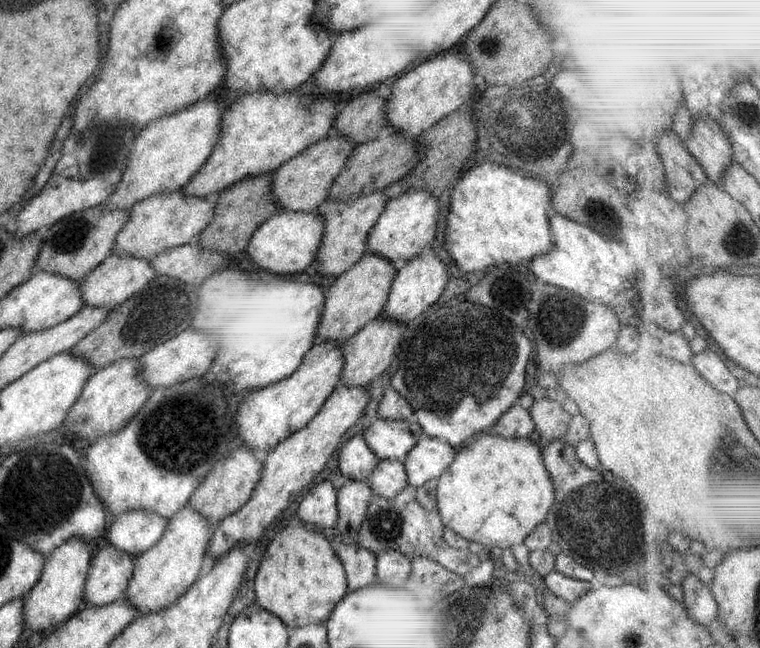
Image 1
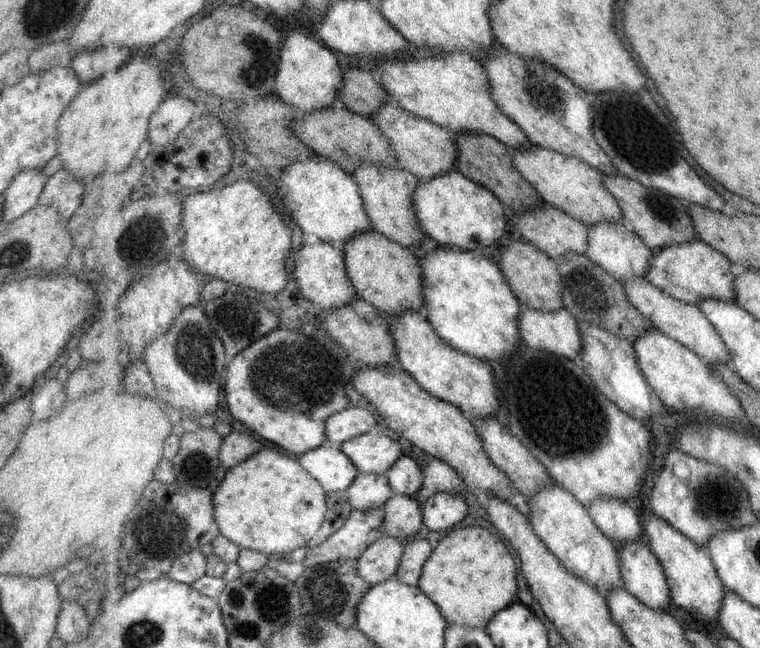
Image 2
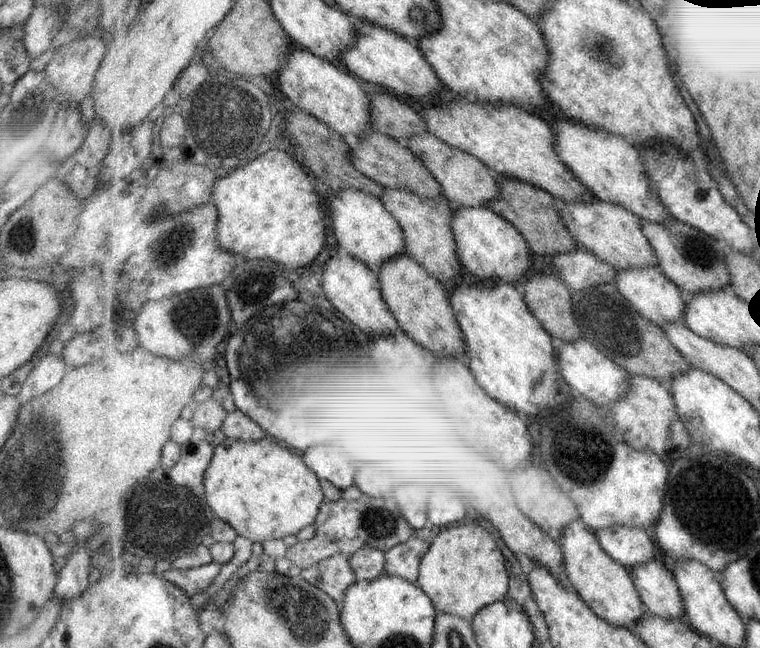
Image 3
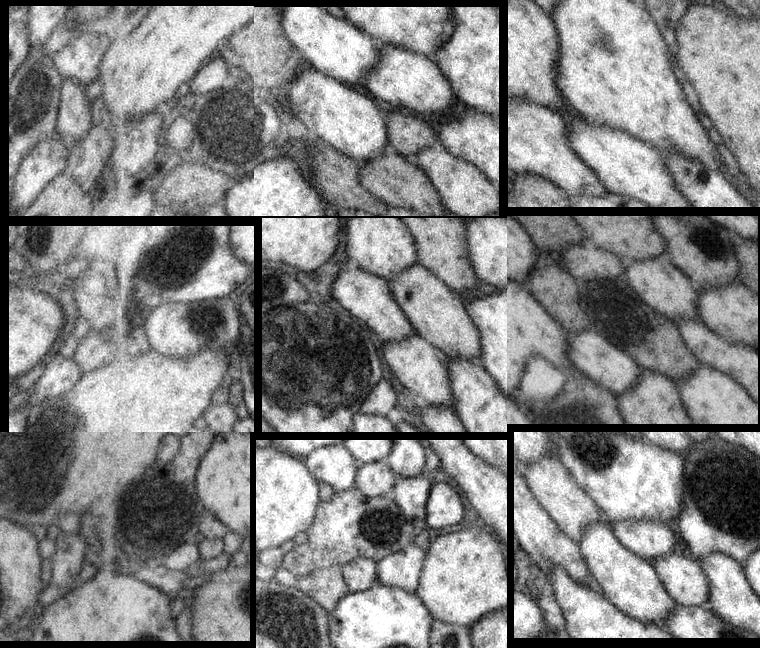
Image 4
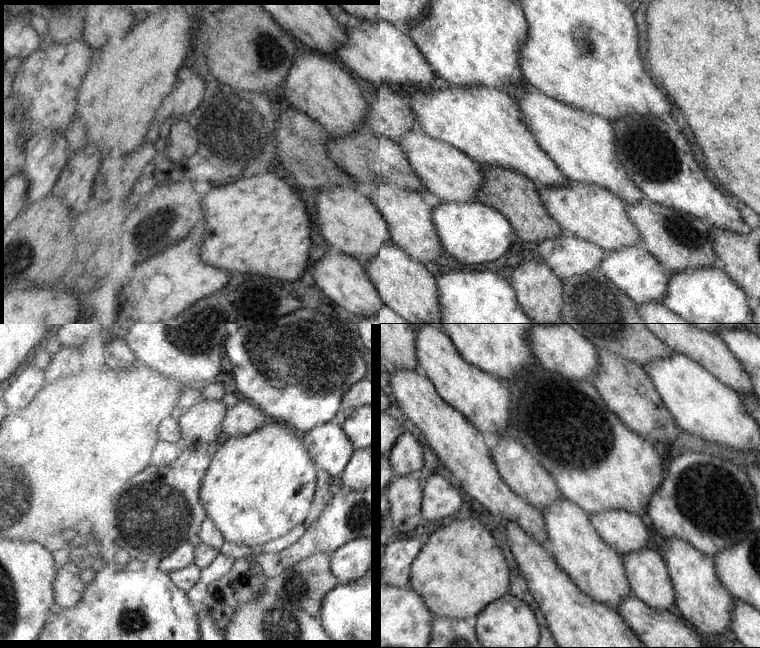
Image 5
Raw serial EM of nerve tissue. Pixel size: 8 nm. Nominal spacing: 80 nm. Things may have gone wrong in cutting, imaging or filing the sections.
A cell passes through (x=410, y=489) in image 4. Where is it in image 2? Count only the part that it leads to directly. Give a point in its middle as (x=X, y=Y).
(x=404, y=512)

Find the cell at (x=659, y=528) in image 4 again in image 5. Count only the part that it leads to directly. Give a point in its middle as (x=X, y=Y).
(x=625, y=531)

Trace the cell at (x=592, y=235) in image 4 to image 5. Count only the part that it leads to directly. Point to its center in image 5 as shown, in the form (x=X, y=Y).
(x=589, y=211)

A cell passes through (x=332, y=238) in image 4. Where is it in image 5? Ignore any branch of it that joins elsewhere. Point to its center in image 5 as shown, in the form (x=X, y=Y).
(x=260, y=227)

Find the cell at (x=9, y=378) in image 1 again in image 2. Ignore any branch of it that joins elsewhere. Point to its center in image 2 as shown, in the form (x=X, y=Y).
(x=687, y=323)

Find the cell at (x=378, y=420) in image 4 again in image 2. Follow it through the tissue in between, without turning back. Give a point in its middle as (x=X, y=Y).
(x=376, y=454)

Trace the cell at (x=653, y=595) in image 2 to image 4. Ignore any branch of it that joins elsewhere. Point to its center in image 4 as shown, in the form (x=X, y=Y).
(x=686, y=580)

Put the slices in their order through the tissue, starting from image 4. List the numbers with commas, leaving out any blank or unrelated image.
4, 3, 1, 5, 2

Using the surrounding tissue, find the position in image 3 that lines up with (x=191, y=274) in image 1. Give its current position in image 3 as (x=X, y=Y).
(x=571, y=274)

